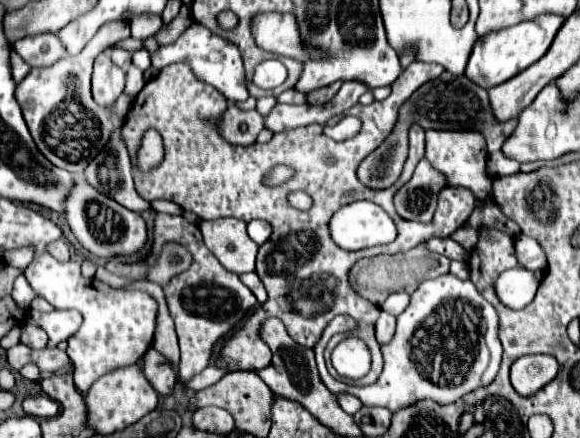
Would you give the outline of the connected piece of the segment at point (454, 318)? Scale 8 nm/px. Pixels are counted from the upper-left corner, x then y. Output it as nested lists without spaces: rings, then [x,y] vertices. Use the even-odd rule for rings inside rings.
[[[444,274],[434,280],[424,280],[410,298],[408,308],[398,316],[398,326],[394,340],[382,346],[384,354],[384,370],[376,384],[358,388],[334,380],[324,360],[324,348],[332,334],[346,332],[348,318],[336,316],[322,338],[314,346],[315,360],[318,362],[318,372],[326,388],[334,394],[352,394],[364,406],[382,406],[390,412],[398,412],[416,404],[420,400],[434,400],[438,404],[452,404],[460,400],[464,394],[488,386],[500,368],[502,358],[502,344],[498,340],[498,314],[494,306],[476,290],[470,280],[458,280],[454,274]],[[460,328],[460,332],[458,332]],[[420,346],[426,346],[420,348]],[[430,348],[438,350],[436,354]]]

